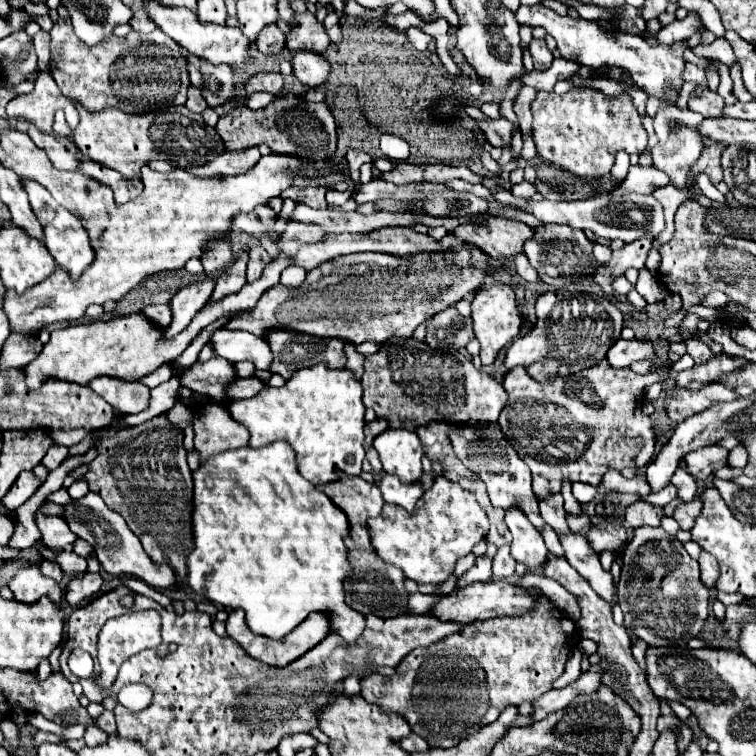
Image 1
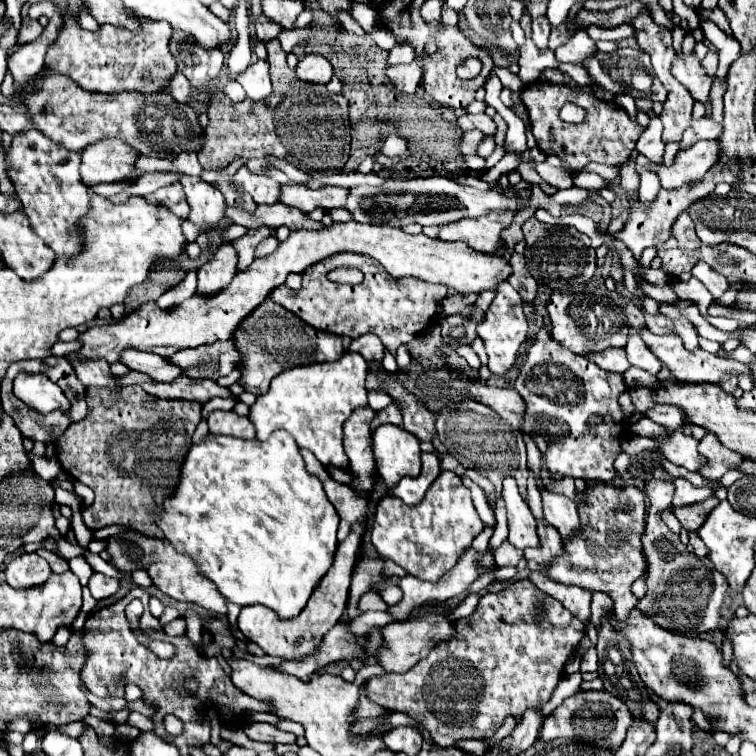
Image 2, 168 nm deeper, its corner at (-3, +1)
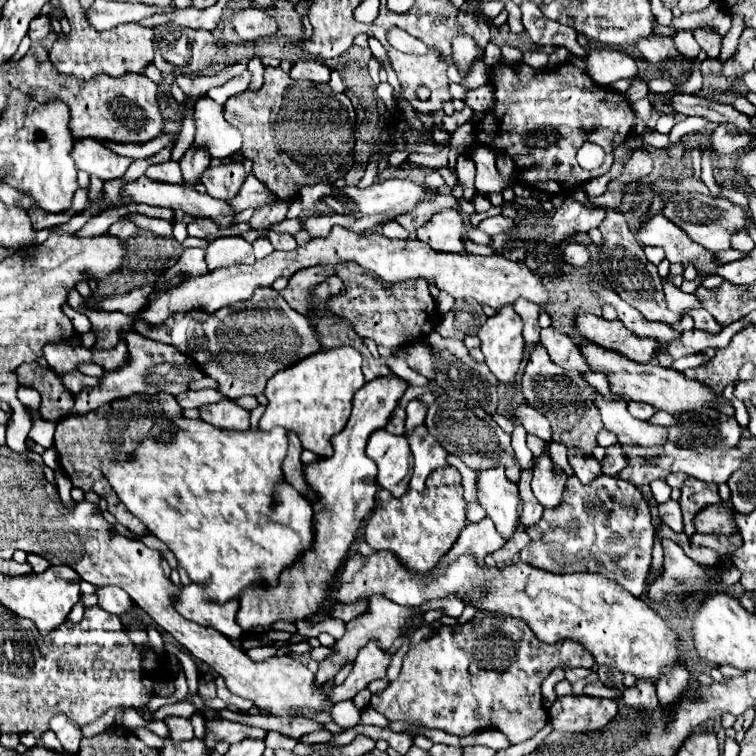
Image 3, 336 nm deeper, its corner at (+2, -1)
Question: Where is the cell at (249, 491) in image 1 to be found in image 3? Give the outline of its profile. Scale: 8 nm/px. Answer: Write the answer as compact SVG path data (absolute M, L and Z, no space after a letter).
M173 419L179 425L179 433L171 443L159 443L153 439L145 439L141 441L141 445L137 447L137 451L133 453L133 459L129 463L105 463L103 473L109 479L113 491L117 493L117 497L125 503L125 507L139 517L151 535L155 535L159 541L163 541L177 557L177 561L185 567L185 571L189 573L189 579L195 581L197 585L201 585L209 599L213 601L227 601L227 599L237 599L243 595L243 591L247 587L265 587L265 589L273 589L279 585L279 577L285 569L293 567L299 557L313 545L315 541L315 511L313 505L293 487L285 481L281 463L287 455L287 431L277 427L273 431L259 431L259 429L249 429L249 431L225 431L225 429L217 429L205 421L191 421L191 419Z

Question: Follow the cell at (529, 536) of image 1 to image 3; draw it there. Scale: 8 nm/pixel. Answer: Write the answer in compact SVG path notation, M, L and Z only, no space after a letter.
M493 467L479 473L477 491L481 507L493 519L499 535L509 541L521 527L517 485L505 477L503 467Z

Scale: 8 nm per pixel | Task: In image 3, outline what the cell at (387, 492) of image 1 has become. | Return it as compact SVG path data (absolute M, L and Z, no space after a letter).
M425 425L417 427L411 435L407 435L409 447L415 457L413 465L413 477L409 483L409 491L423 493L425 491L425 479L437 471L439 467L447 465L447 451L441 447L441 443L427 431Z

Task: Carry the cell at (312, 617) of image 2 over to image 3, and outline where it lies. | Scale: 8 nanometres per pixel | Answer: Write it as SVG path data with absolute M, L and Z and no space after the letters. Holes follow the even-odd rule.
M379 377L363 385L353 399L353 411L347 425L341 433L333 437L333 457L305 465L305 477L309 479L309 485L319 491L321 497L317 503L313 503L319 521L317 541L305 553L305 559L297 563L295 569L283 571L281 583L273 591L245 591L245 595L239 599L241 605L237 611L237 623L241 625L241 629L269 629L277 621L297 623L301 619L315 617L317 611L323 607L323 601L335 589L337 569L347 559L347 551L355 541L361 523L371 515L375 505L377 465L365 453L367 437L369 433L385 427L391 411L397 407L397 401L405 393L405 389L407 383L399 377ZM257 595L263 595L263 599Z

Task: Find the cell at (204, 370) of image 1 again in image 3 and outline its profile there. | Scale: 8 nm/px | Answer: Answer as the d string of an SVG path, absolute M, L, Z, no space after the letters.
M119 343L117 347L113 347L109 351L93 351L93 361L107 371L117 371L117 369L125 367L125 363L129 361L127 345Z

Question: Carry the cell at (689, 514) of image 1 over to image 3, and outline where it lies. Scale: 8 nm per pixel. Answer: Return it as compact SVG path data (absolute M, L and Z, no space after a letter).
M709 505L701 509L695 519L697 533L715 533L715 535L733 535L735 523L733 523L733 507L729 505Z

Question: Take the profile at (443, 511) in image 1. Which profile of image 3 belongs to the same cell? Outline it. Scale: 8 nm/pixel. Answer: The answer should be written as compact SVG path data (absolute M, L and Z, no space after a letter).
M447 465L427 479L423 495L407 491L397 499L389 491L381 489L377 493L375 509L365 523L365 541L373 551L395 553L405 569L413 573L427 573L439 563L439 559L457 541L461 529L467 525L465 507L467 503L463 499L461 473Z

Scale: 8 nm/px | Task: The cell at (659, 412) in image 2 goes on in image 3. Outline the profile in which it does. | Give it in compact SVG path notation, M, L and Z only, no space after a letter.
M631 401L631 403L629 403L629 413L631 413L633 417L639 417L639 419L649 421L649 419L653 419L653 415L657 413L657 409L651 407L651 405L647 405L647 403L635 403L635 401Z

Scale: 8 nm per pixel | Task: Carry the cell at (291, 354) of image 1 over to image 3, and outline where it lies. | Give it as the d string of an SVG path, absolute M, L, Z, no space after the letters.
M275 289L255 291L253 299L223 307L213 315L179 313L161 327L137 323L137 333L153 341L175 345L187 355L193 355L197 363L201 363L205 375L213 377L219 383L219 391L229 399L243 395L259 397L271 375L323 349L311 323L301 313L293 311Z

